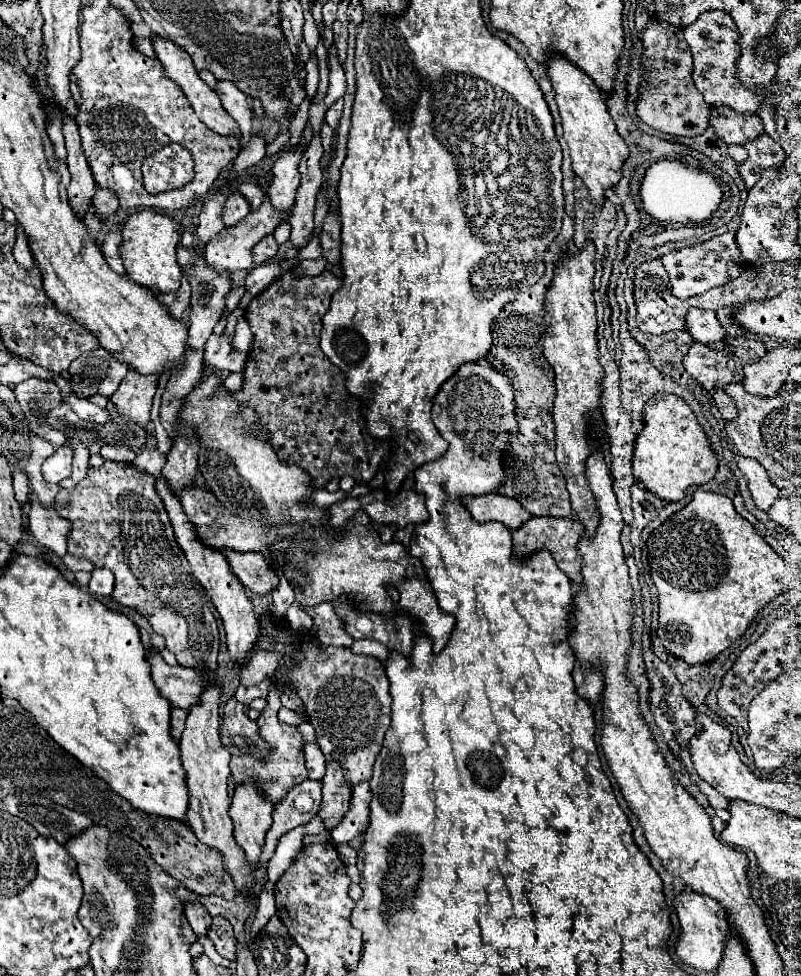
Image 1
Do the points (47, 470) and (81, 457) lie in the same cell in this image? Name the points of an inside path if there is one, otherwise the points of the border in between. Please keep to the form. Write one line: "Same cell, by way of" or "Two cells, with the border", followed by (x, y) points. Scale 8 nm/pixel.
Two cells, with the border (59, 484), (61, 481), (64, 481), (66, 478), (68, 478), (68, 476), (71, 476), (72, 462), (74, 459), (73, 446)

